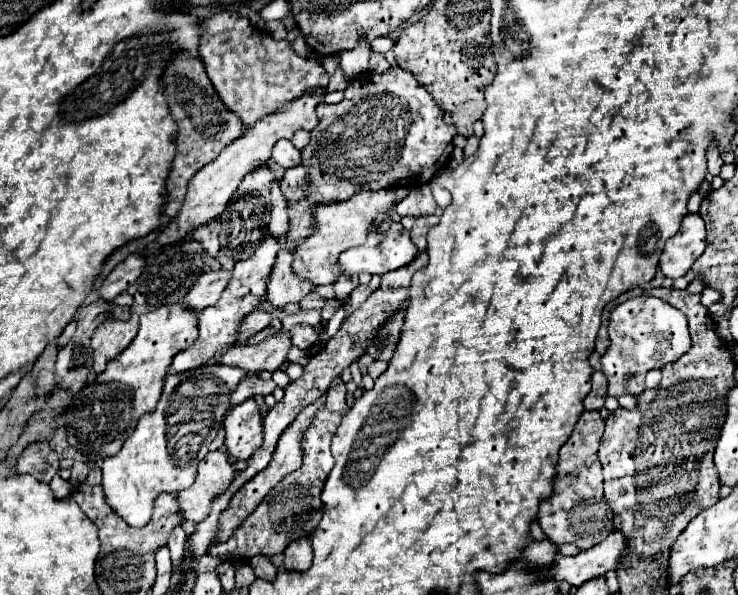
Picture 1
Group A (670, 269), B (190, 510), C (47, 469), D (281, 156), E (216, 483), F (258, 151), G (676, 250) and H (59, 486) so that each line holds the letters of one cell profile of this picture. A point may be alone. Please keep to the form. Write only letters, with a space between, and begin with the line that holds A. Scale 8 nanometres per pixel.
A G
B E
C
D
F
H

